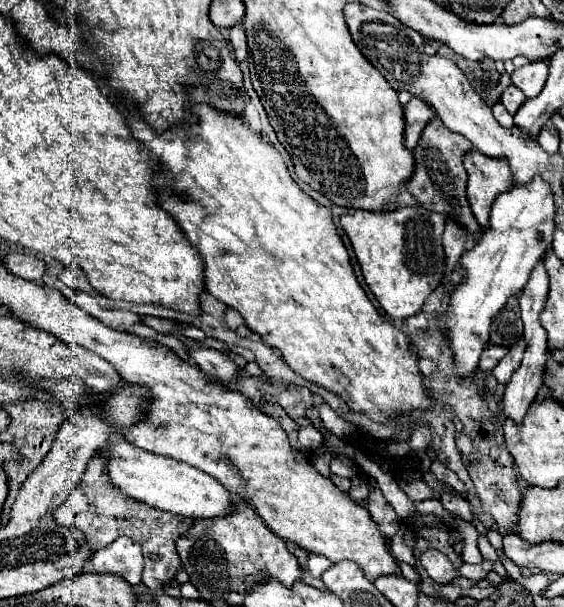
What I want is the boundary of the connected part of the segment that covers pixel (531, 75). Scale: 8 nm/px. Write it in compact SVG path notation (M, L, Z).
M537 61L537 63L529 63L521 69L515 69L511 75L511 83L515 87L519 87L525 97L537 97L547 81L547 63L545 61Z

